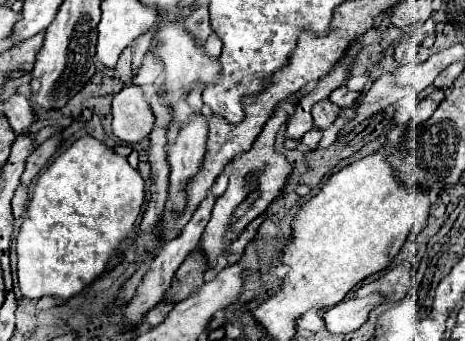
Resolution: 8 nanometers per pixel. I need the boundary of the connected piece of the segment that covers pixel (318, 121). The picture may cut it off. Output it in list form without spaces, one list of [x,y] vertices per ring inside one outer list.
[[[328,98],[326,100],[320,100],[314,108],[312,108],[312,116],[314,116],[314,126],[320,128],[320,130],[326,130],[334,118],[338,116],[340,108],[336,108],[334,102],[330,102]]]

